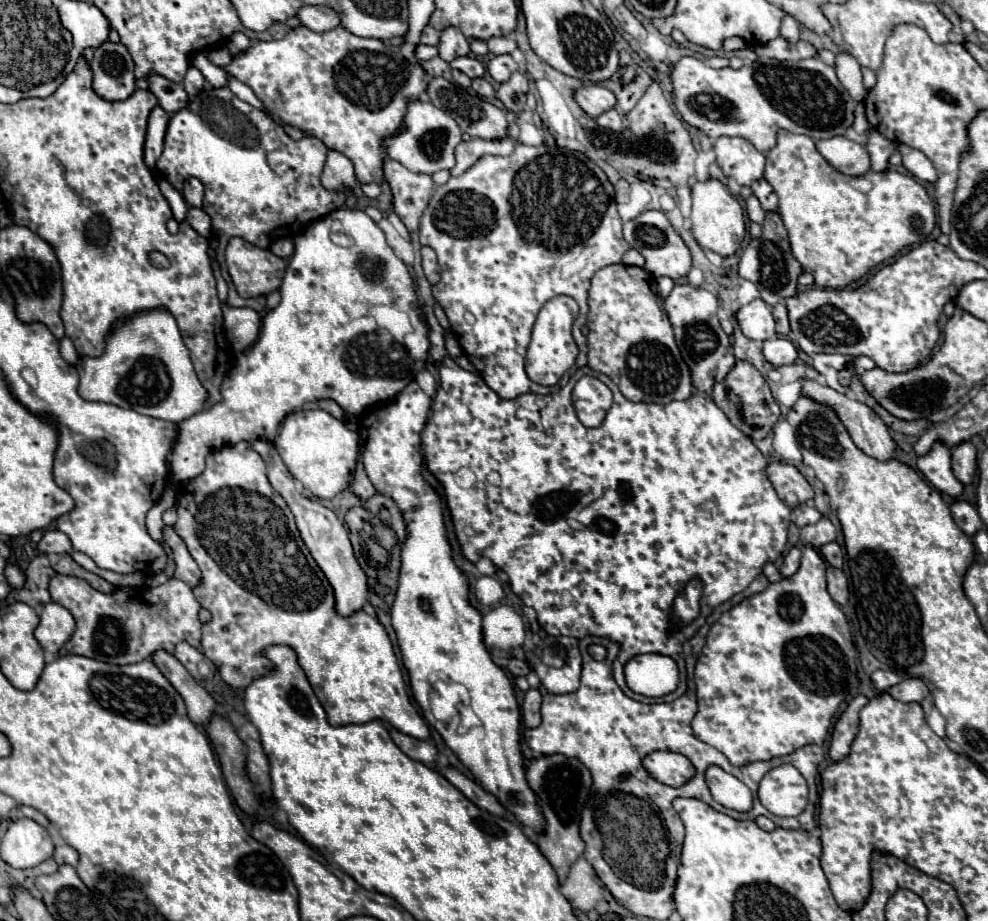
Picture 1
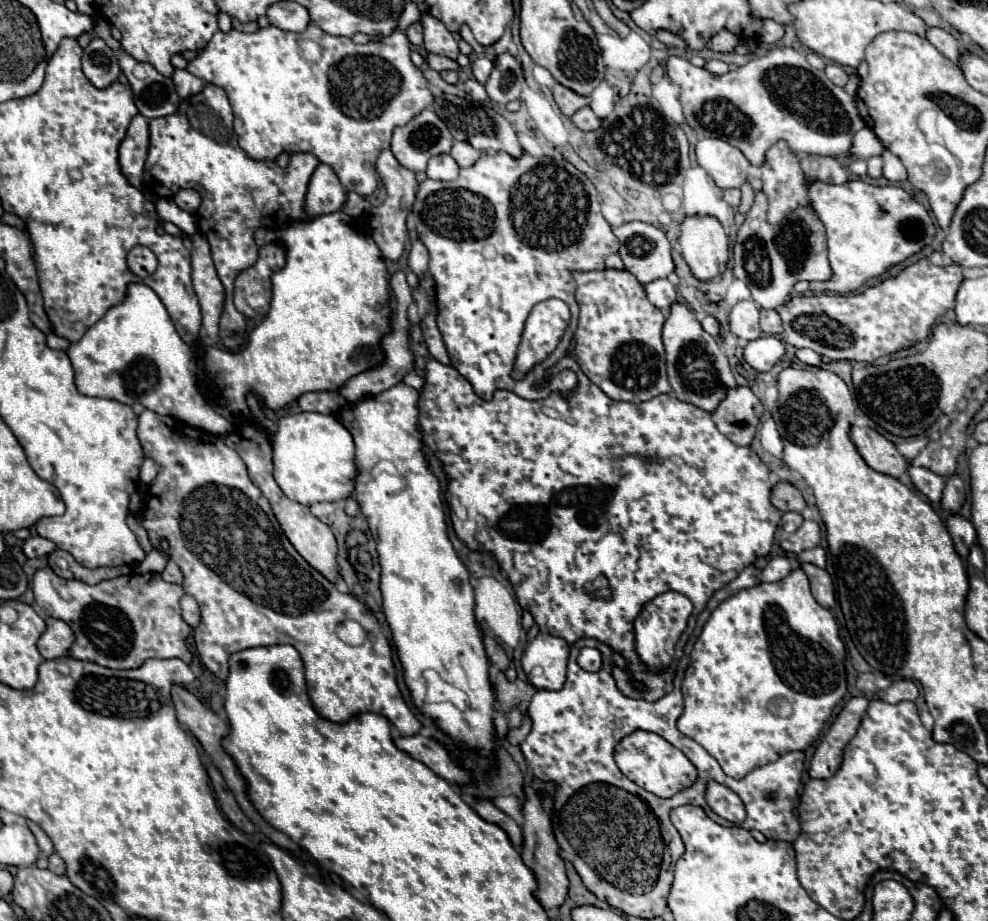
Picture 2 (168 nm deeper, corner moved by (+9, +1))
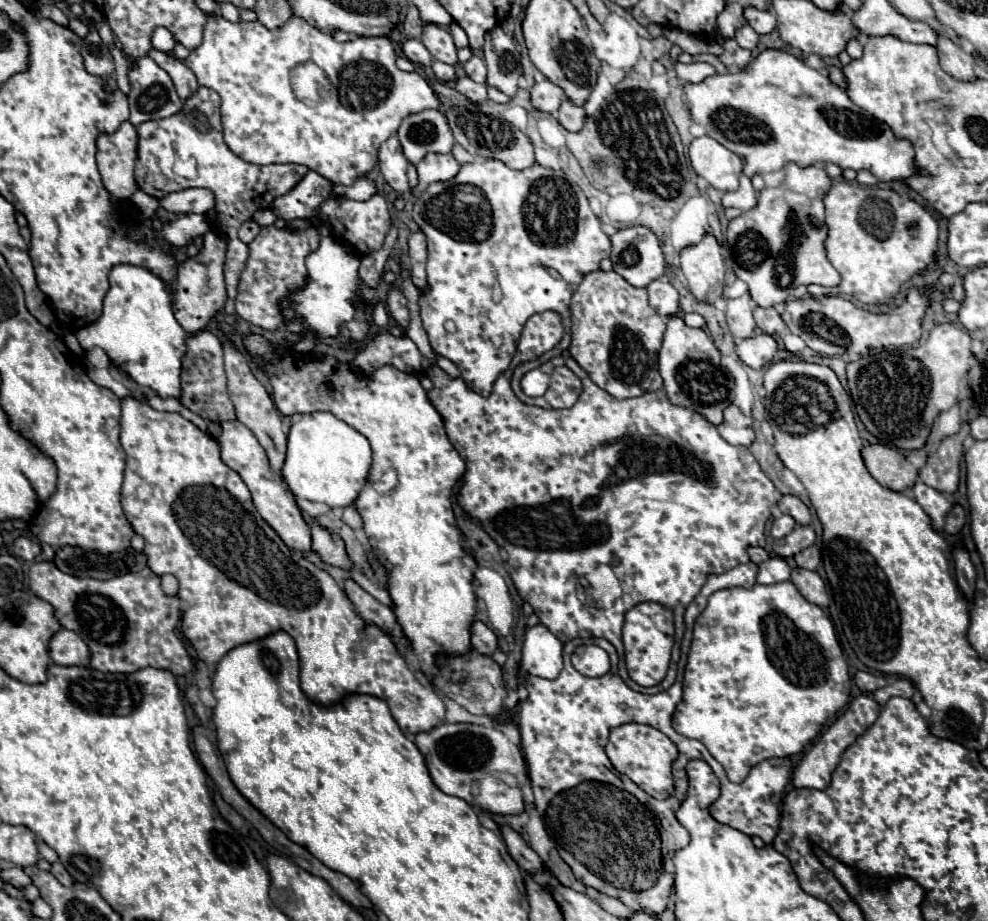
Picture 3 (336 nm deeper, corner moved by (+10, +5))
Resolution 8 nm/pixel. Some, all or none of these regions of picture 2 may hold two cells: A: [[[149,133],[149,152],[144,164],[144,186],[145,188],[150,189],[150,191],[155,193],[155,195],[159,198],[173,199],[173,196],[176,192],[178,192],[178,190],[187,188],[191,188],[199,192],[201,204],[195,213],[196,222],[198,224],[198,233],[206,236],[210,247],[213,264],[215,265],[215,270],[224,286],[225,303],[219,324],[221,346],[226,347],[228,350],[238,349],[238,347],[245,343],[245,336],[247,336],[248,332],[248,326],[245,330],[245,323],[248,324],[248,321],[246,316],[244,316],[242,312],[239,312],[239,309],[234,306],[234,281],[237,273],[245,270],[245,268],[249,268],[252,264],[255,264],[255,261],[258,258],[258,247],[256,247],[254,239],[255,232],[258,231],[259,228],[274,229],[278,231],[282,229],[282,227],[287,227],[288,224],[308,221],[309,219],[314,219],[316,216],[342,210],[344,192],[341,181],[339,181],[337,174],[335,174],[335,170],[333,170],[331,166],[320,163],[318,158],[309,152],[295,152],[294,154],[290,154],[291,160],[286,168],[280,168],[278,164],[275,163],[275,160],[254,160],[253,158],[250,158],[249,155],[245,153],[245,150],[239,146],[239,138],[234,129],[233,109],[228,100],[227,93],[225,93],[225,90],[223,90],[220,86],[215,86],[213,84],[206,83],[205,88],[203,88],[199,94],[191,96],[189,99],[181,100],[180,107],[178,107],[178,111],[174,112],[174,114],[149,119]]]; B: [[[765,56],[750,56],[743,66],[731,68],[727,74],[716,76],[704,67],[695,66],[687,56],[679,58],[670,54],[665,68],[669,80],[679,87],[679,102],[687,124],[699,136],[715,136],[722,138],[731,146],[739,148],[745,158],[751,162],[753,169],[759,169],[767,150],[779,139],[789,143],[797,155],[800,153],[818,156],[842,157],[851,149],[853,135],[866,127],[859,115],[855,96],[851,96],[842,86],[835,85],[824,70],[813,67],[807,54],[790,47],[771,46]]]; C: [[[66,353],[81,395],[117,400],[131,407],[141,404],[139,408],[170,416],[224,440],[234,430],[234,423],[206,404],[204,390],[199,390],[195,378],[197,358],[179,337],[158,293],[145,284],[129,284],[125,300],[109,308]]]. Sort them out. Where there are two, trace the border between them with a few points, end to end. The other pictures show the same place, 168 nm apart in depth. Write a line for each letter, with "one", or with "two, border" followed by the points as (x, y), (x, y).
A: two, border (320, 163), (312, 171), (304, 198), (305, 212), (310, 218)
B: one
C: one

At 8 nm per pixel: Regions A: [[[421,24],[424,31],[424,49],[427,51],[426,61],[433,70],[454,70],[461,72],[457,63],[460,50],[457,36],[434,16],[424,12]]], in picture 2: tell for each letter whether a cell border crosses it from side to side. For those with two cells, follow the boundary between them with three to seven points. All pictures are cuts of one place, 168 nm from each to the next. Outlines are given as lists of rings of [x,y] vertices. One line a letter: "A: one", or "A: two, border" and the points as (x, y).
A: two, border (428, 53), (446, 55), (455, 60)

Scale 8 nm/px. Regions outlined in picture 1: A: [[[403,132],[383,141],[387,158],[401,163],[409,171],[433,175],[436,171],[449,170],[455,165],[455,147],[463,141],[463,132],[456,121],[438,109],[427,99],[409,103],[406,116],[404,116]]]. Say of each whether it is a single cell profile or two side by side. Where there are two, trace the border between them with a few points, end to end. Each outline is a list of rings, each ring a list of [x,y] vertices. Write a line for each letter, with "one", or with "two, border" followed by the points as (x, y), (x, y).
A: one

